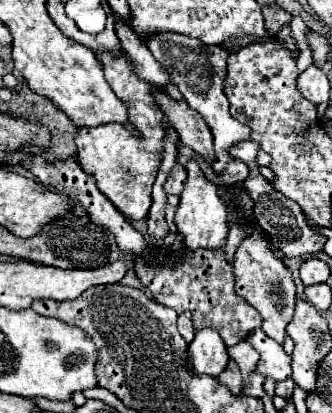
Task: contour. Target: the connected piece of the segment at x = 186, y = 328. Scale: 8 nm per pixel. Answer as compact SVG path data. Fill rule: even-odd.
M183 312L183 314L179 316L179 320L177 320L177 328L179 328L179 334L181 334L187 342L193 340L193 336L195 336L195 328L193 328L191 314L189 314L189 312Z

